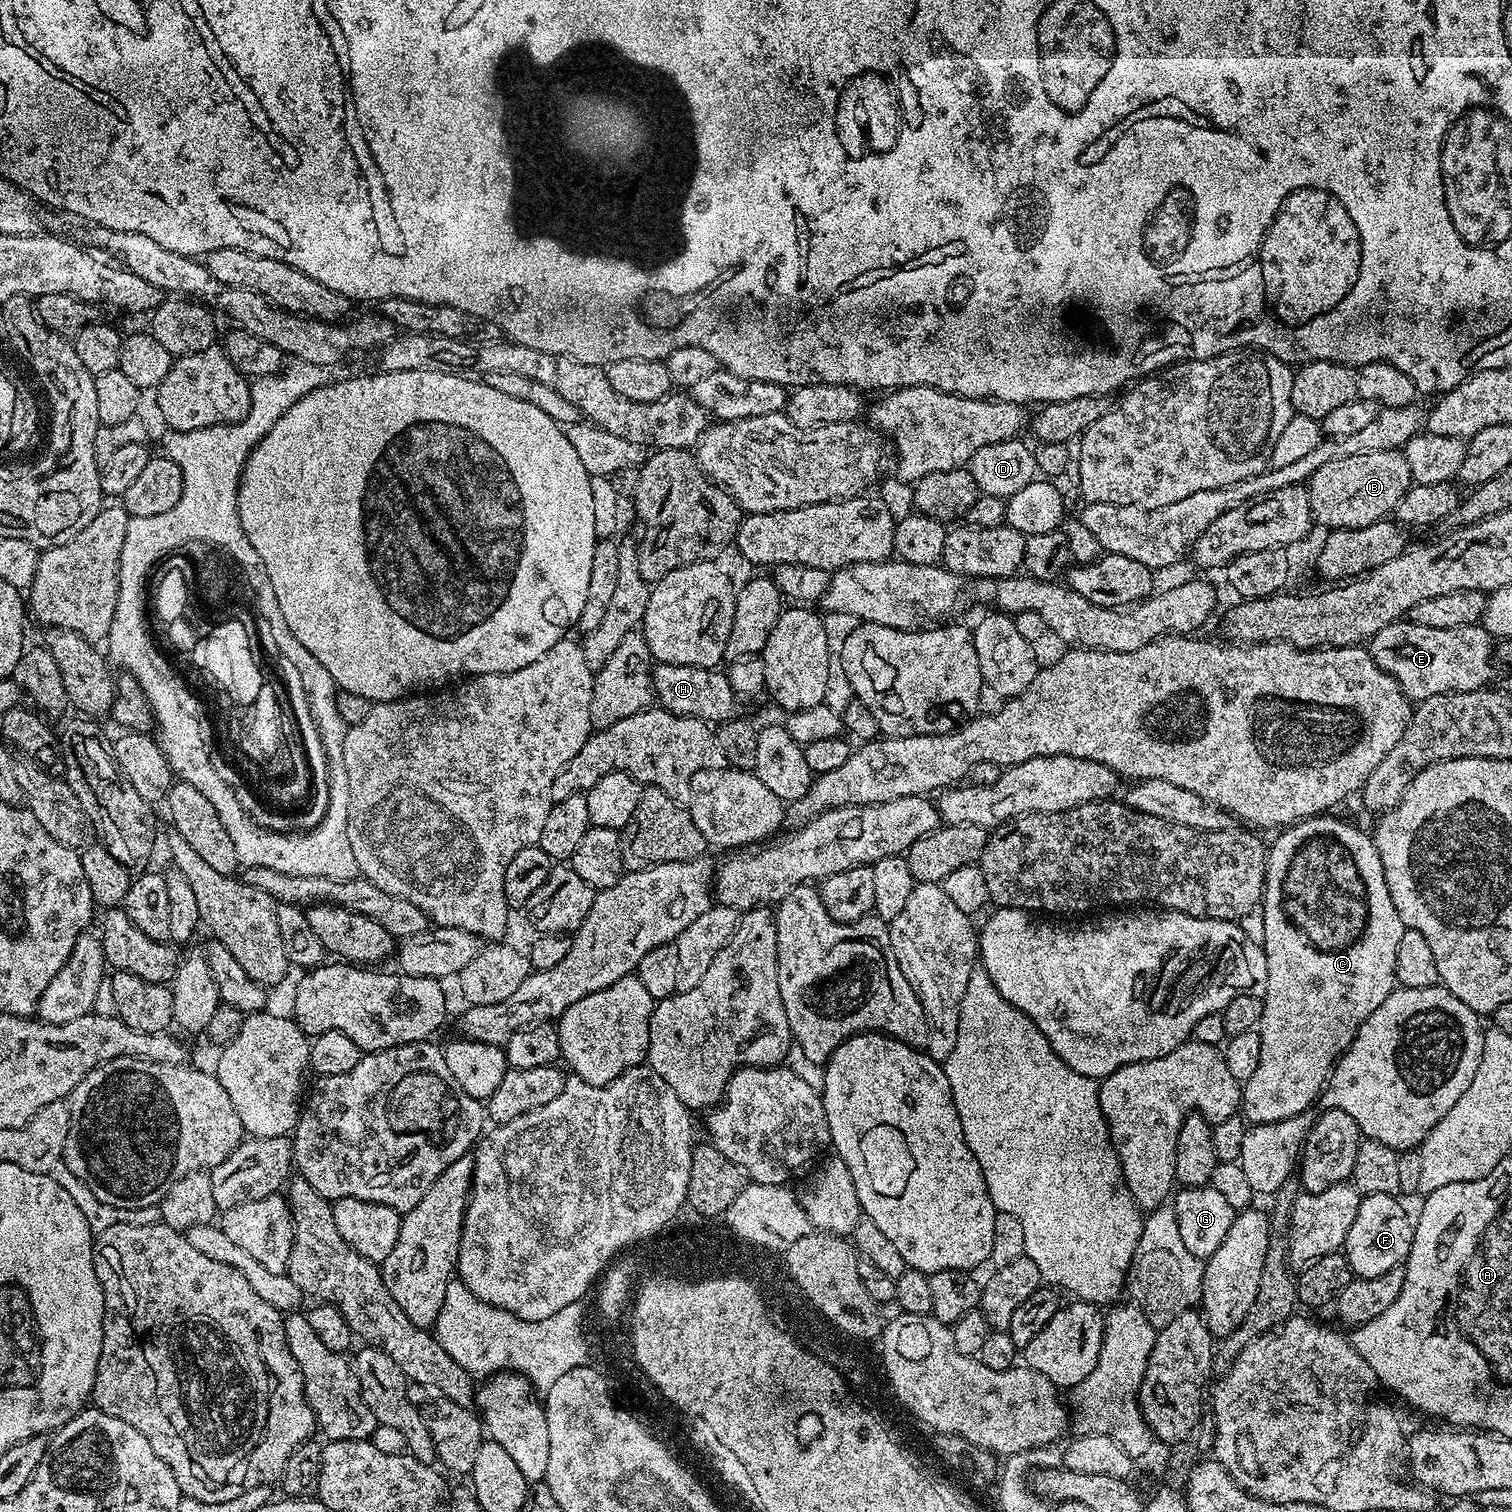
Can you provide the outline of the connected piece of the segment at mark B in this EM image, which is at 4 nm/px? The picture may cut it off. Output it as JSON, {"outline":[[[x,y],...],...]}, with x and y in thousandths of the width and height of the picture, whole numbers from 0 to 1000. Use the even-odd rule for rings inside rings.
{"outline":[[[928,298],[909,299],[909,300],[896,300],[886,302],[869,311],[869,313],[864,318],[866,335],[870,346],[876,351],[884,349],[900,349],[910,347],[919,340],[923,339],[926,330],[931,326],[935,318],[933,313],[933,308],[930,306]]]}

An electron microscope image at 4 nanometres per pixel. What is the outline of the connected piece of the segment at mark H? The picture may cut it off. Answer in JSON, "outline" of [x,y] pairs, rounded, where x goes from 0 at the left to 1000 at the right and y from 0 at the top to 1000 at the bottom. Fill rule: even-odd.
{"outline":[[[435,438],[431,444],[431,456],[436,468],[440,471],[446,472],[446,474],[461,474],[468,479],[477,479],[487,473],[487,466],[488,466],[488,461],[485,460],[481,446],[476,443],[451,440],[450,439]]]}

